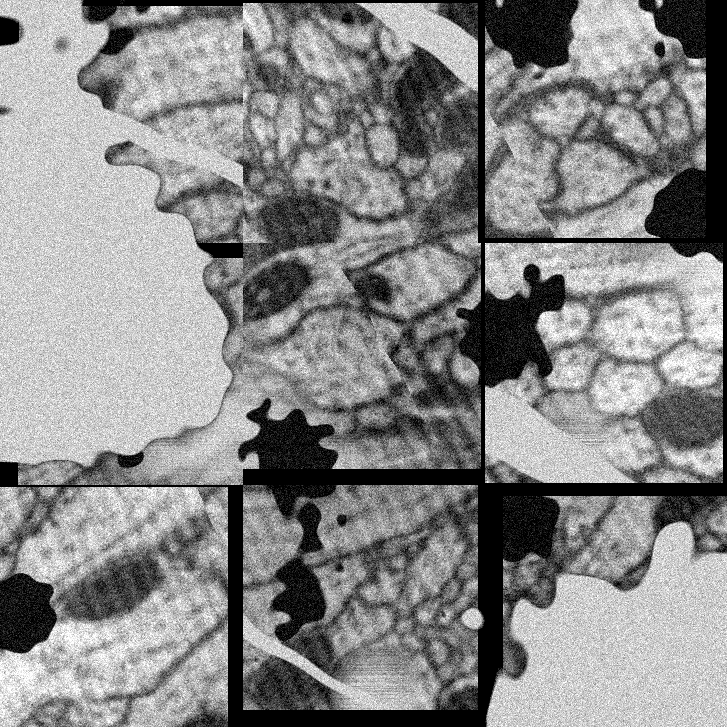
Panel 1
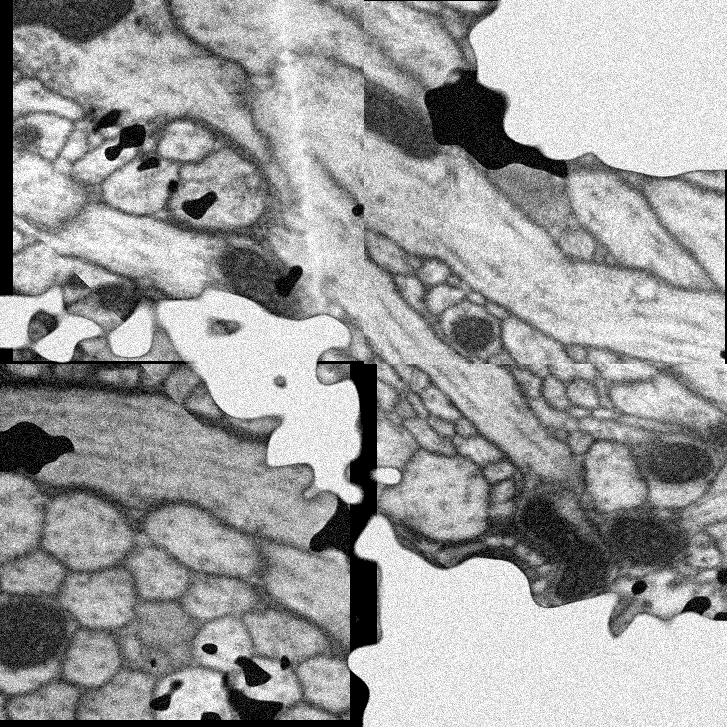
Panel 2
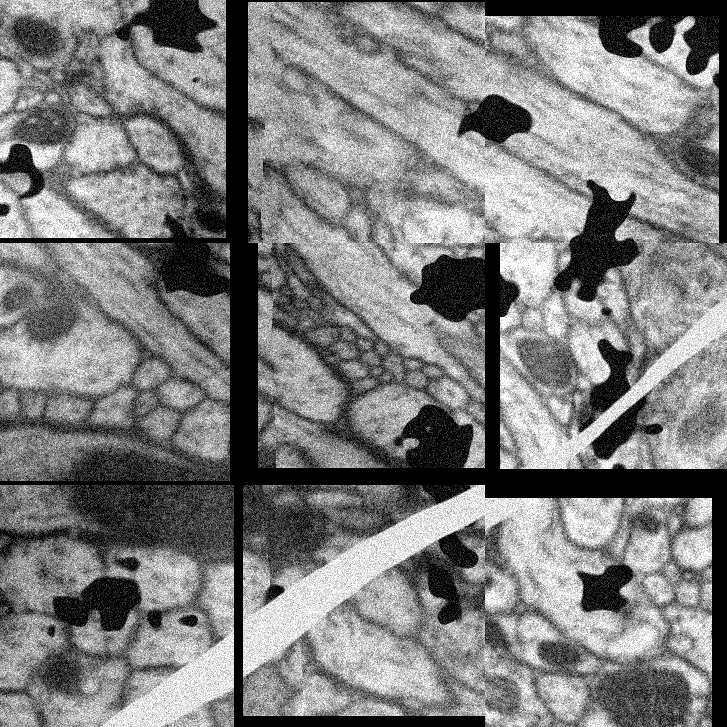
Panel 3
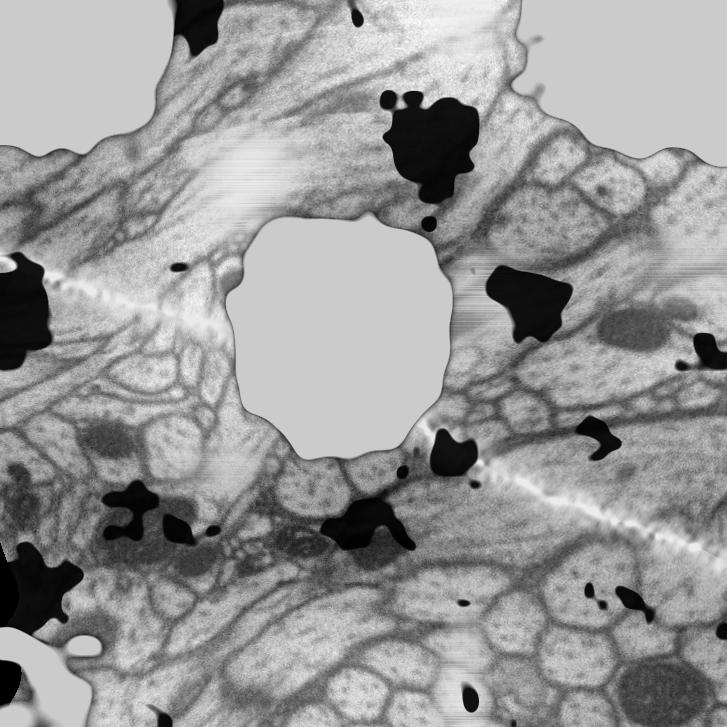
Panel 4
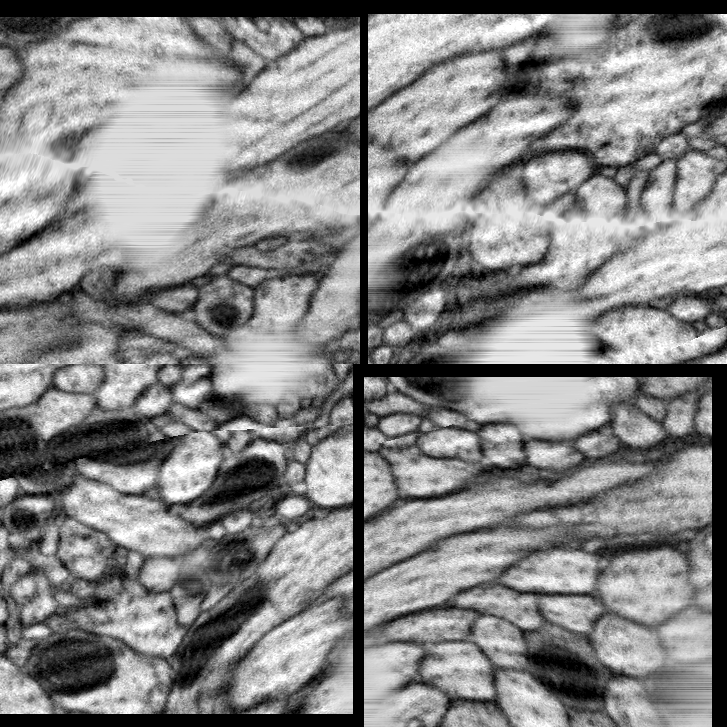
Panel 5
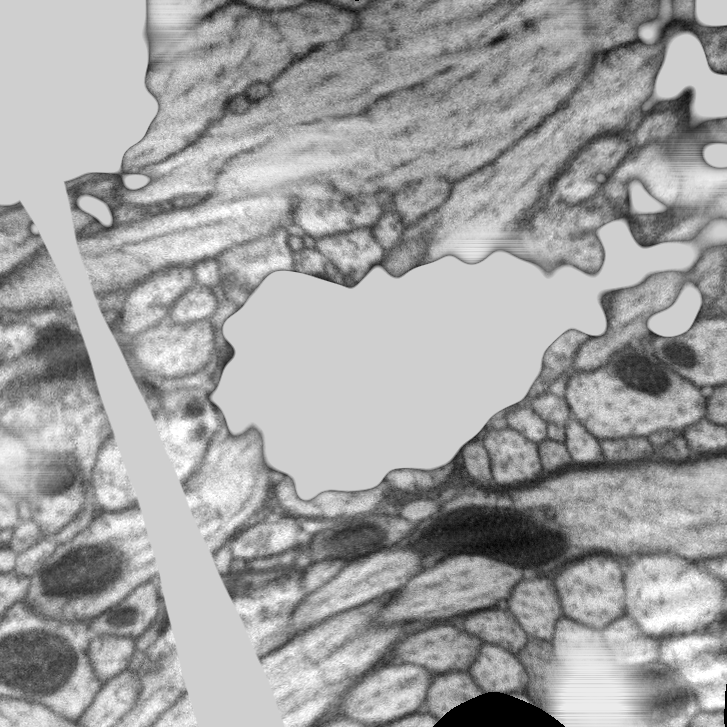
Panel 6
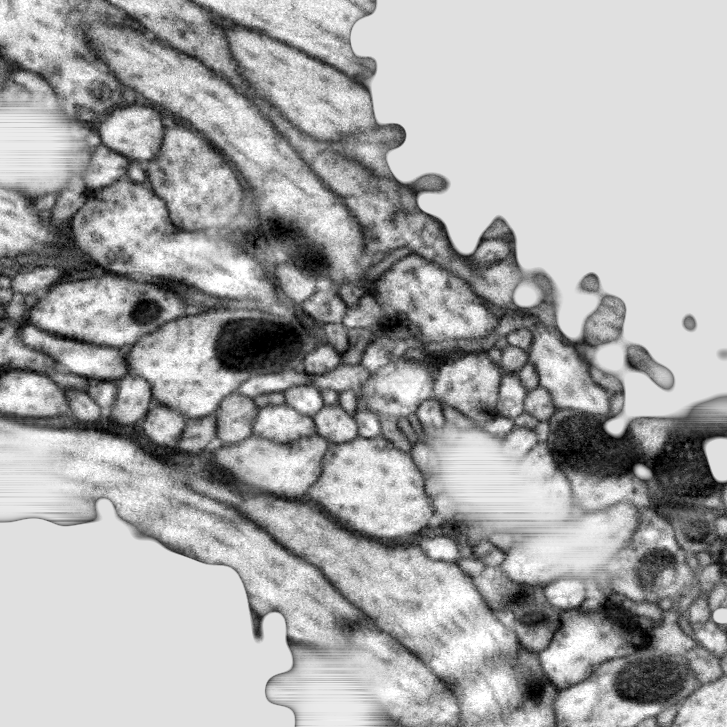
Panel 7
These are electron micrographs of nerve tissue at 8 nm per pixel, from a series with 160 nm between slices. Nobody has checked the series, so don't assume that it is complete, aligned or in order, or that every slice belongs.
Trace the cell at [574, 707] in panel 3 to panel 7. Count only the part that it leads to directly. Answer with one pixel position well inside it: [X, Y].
[569, 593]

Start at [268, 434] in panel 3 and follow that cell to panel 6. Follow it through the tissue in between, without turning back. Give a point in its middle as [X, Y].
[475, 459]

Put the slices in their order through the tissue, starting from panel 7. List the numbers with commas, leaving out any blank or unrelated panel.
7, 5, 1, 2, 4, 6, 3

